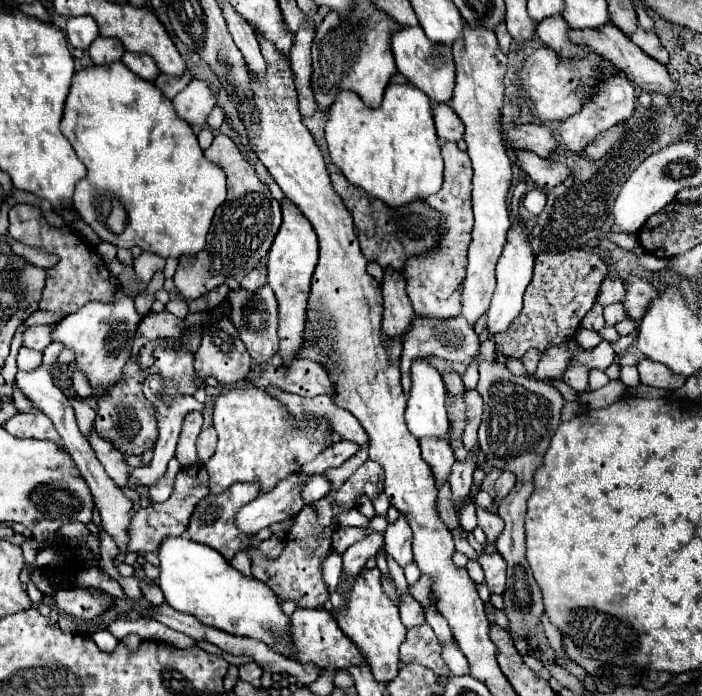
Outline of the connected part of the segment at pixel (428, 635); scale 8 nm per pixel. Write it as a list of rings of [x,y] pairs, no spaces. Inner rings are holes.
[[[428,623],[410,627],[404,643],[400,645],[402,663],[420,663],[432,669],[436,675],[448,675],[448,665],[440,655],[440,643]]]

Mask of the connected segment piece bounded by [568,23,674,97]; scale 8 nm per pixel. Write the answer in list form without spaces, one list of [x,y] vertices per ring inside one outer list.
[[[606,23],[604,27],[598,27],[596,31],[574,31],[574,29],[570,29],[570,31],[568,31],[568,37],[570,37],[574,43],[584,43],[588,49],[592,49],[592,51],[600,53],[602,57],[610,59],[610,61],[618,67],[620,75],[628,77],[628,79],[630,79],[634,85],[638,85],[640,89],[650,91],[650,93],[660,91],[660,93],[664,93],[664,95],[668,95],[668,97],[674,93],[674,83],[672,83],[672,79],[668,77],[666,67],[664,67],[662,63],[656,63],[656,59],[652,59],[652,57],[646,55],[644,51],[640,51],[640,47],[636,47],[636,43],[632,43],[632,39],[630,39],[628,35],[624,35],[616,25]]]

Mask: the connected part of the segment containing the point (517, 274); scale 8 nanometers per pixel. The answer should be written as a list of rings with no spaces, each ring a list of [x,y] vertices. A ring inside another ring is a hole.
[[[518,219],[508,229],[506,247],[504,247],[500,259],[498,259],[498,265],[496,265],[498,283],[496,283],[496,291],[494,291],[490,309],[488,309],[488,331],[490,331],[490,335],[506,331],[510,327],[510,323],[520,315],[524,291],[526,291],[528,283],[532,281],[532,269],[534,269],[534,253],[532,253],[532,247],[530,247],[526,223],[522,219]]]

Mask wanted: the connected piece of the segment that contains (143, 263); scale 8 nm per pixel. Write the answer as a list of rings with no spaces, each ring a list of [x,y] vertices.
[[[143,251],[140,257],[134,259],[134,269],[138,275],[140,275],[140,279],[142,281],[150,281],[150,277],[152,277],[152,273],[156,273],[156,271],[160,271],[160,269],[164,269],[164,265],[166,265],[166,259],[162,259],[160,255],[156,255],[156,253]]]

